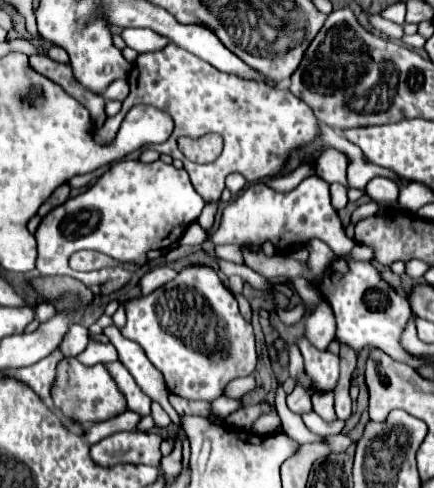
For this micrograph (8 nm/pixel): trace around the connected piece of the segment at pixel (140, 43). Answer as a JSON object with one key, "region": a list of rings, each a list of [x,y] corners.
{"region":[[[125,29],[123,39],[125,39],[127,47],[135,49],[137,53],[159,51],[169,43],[169,39],[163,39],[149,29]]]}

